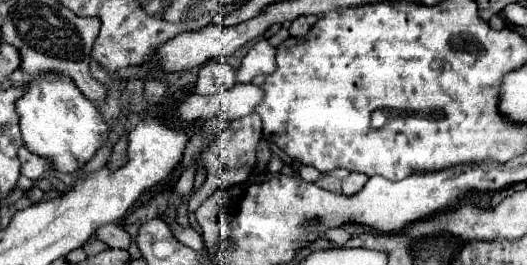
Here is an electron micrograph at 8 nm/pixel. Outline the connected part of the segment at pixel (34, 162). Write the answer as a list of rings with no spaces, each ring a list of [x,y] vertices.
[[[22,145],[18,149],[18,157],[22,163],[22,175],[26,175],[28,179],[40,179],[44,175],[44,171],[52,169],[52,163],[40,155],[34,155],[30,151],[26,151],[26,145]]]

